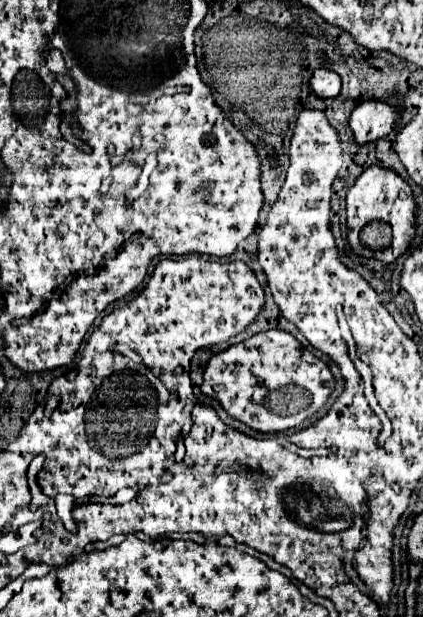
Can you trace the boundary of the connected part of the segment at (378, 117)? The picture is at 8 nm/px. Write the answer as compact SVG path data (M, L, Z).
M370 99L360 103L352 111L350 127L358 143L368 143L368 141L386 137L390 131L394 131L400 117L402 117L402 111L398 105L386 103L380 99Z

